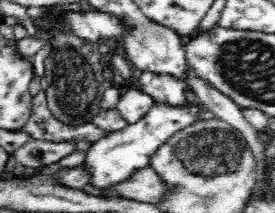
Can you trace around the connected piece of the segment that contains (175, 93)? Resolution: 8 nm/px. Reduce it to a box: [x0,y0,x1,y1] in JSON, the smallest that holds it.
[138,72,192,107]

